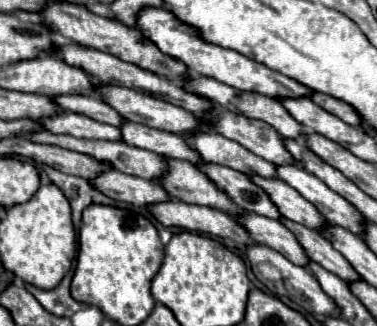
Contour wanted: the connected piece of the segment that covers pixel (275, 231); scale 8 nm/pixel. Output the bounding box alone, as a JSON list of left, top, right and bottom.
[236,213,310,267]

